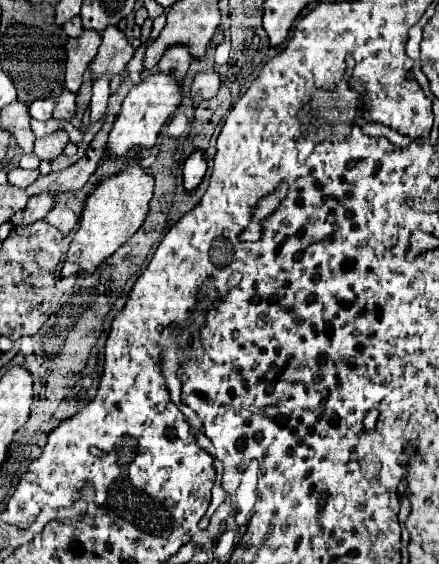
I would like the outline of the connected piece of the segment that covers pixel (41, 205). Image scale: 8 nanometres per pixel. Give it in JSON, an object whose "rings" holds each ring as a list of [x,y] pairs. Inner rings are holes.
{"rings":[[[41,193],[39,197],[31,197],[31,201],[27,203],[27,207],[23,211],[21,225],[31,225],[39,219],[45,219],[45,215],[53,209],[53,205],[55,205],[55,197],[51,197],[51,193]]]}

